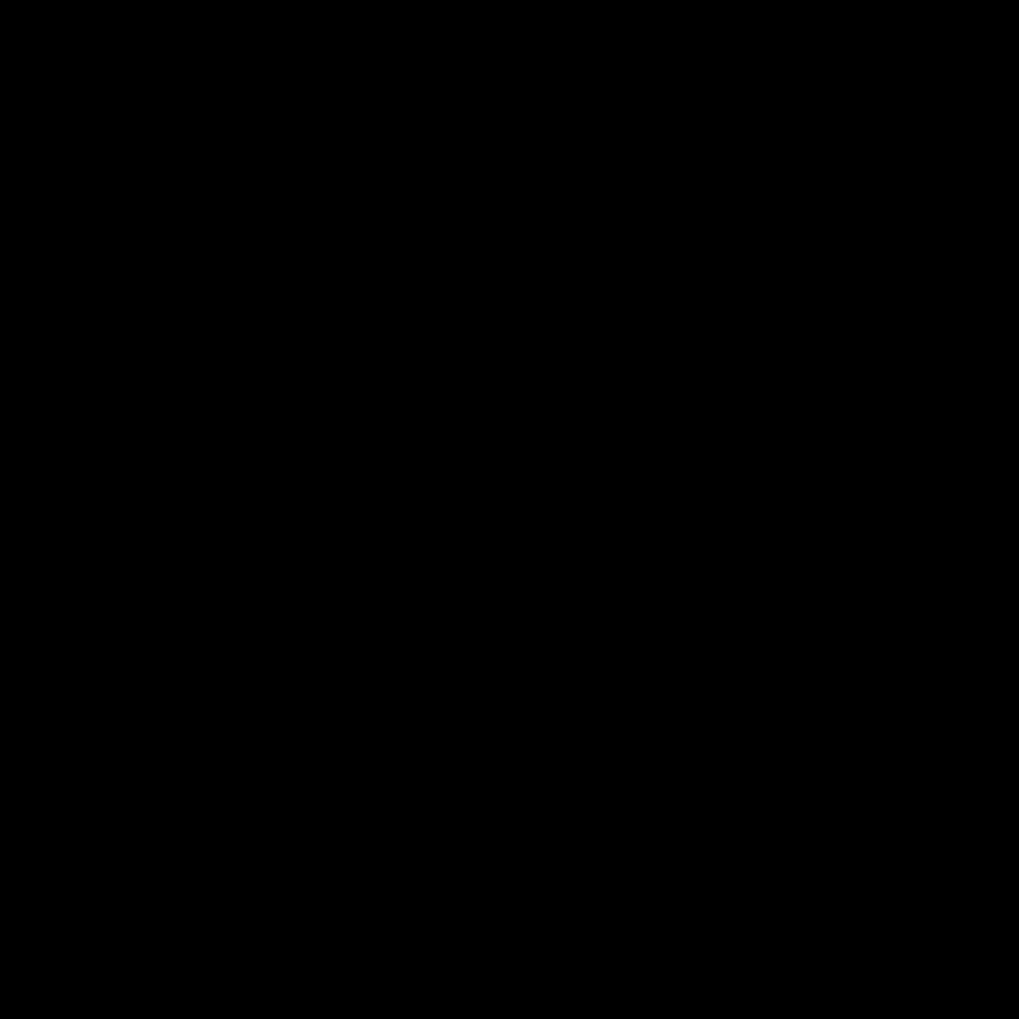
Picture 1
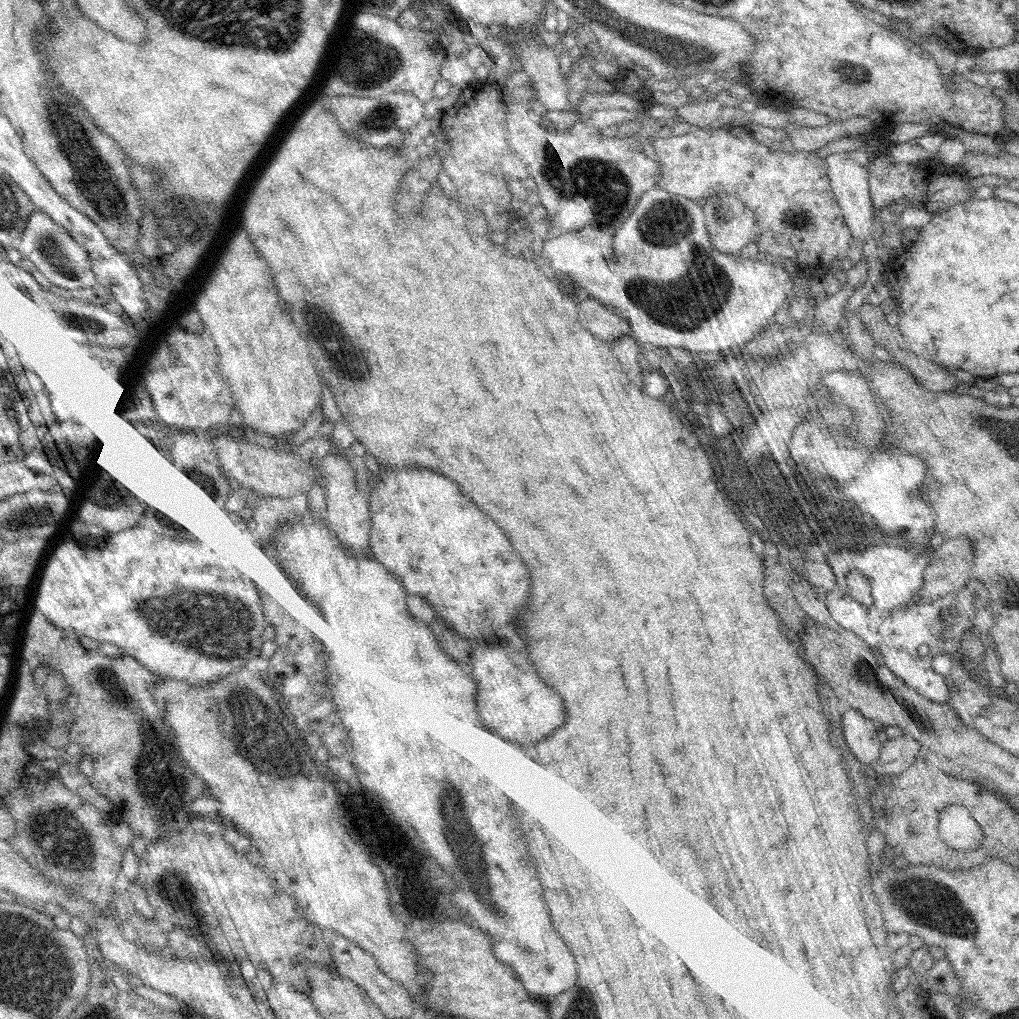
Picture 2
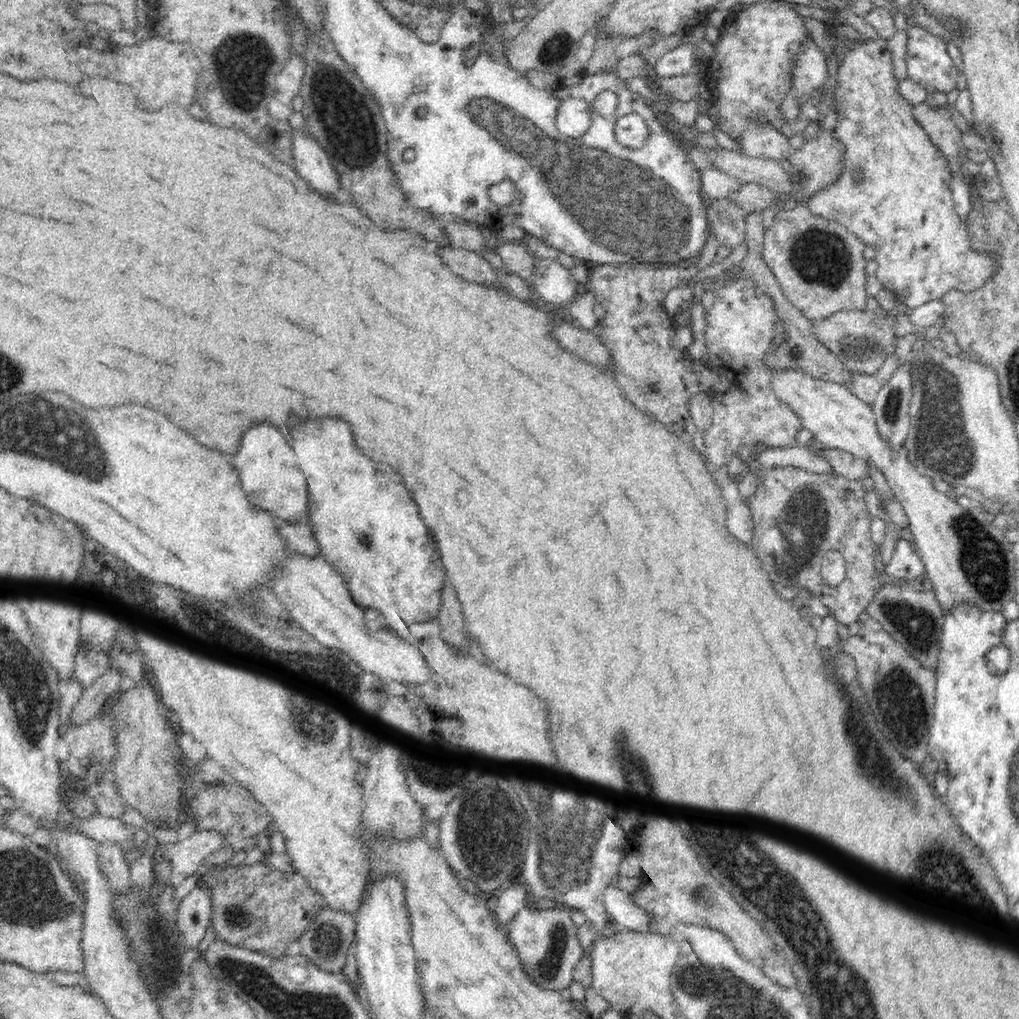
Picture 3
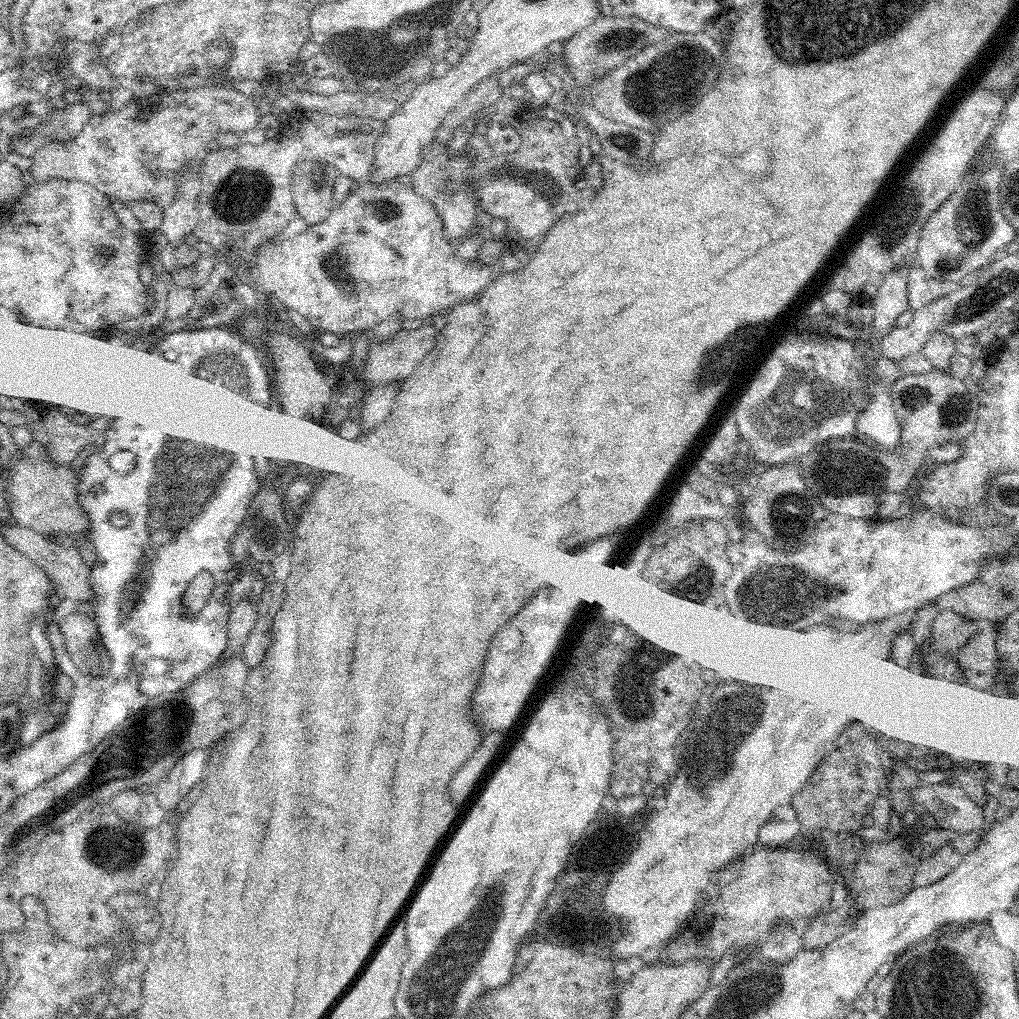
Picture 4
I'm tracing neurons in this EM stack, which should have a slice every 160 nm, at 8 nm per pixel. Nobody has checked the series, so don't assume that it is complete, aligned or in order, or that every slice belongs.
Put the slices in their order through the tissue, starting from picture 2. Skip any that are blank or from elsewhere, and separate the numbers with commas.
2, 4, 3

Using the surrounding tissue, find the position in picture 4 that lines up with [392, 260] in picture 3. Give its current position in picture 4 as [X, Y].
[290, 663]

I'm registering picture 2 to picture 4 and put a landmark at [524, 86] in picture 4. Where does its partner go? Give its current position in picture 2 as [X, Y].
[522, 87]

